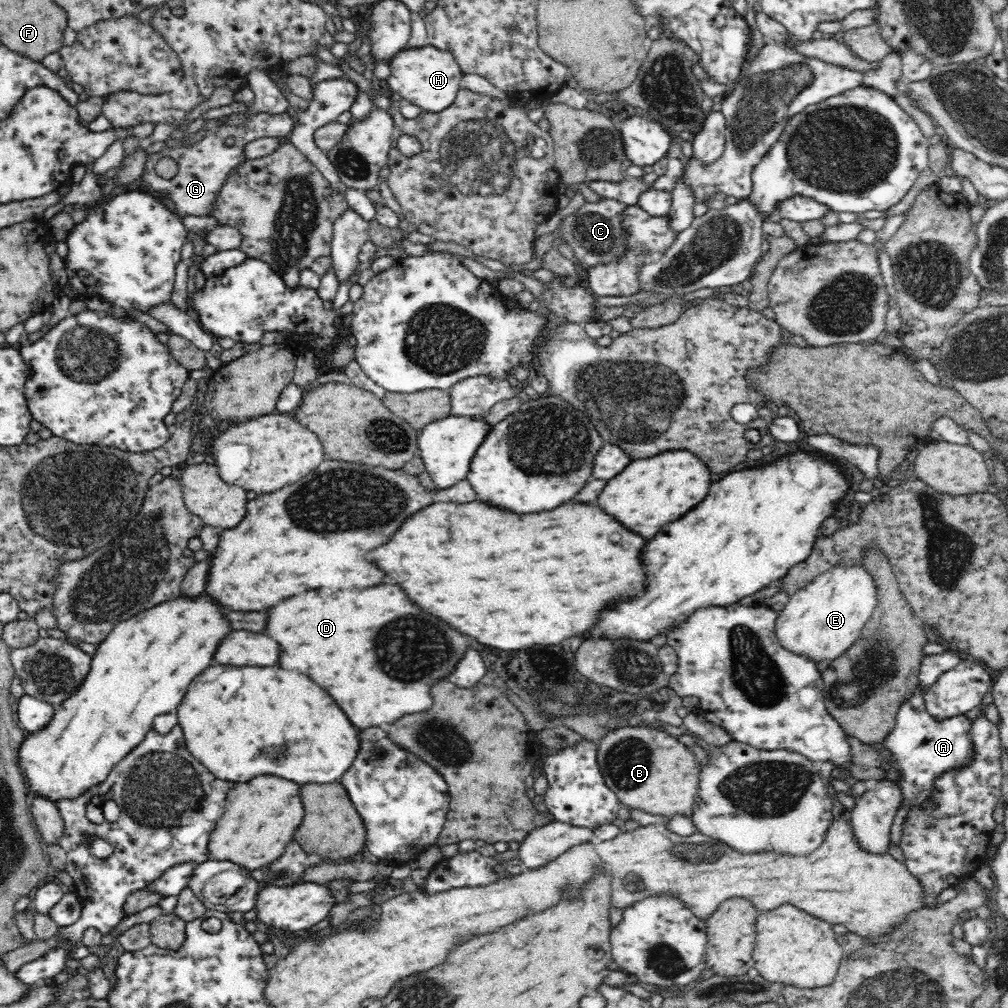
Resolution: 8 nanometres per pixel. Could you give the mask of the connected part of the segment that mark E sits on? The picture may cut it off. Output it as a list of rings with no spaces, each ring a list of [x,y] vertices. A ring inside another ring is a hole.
[[[838,565],[827,571],[805,588],[792,593],[774,622],[777,642],[786,651],[808,657],[816,664],[823,660],[830,664],[842,656],[860,636],[863,625],[872,618],[877,606],[874,578],[863,566]]]

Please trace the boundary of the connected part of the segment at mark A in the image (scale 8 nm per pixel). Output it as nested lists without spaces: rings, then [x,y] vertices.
[[[951,651],[939,655],[926,655],[921,662],[921,673],[918,687],[906,703],[902,703],[896,716],[896,725],[882,742],[883,748],[891,753],[888,756],[889,766],[899,773],[896,785],[902,793],[901,806],[906,806],[908,812],[912,809],[925,809],[931,805],[934,781],[945,772],[969,767],[975,752],[971,737],[971,715],[960,715],[937,722],[927,711],[925,692],[933,686],[937,678],[948,670],[952,670],[961,660]]]

